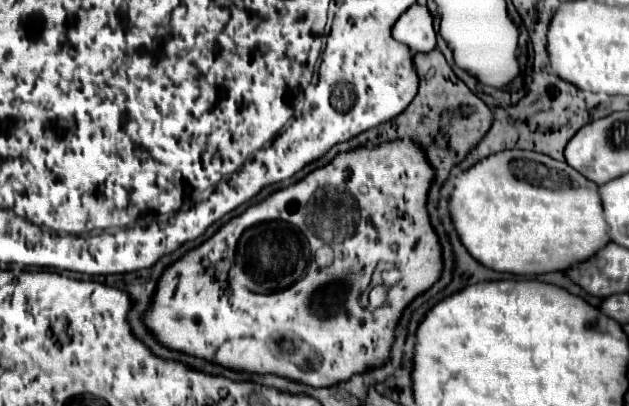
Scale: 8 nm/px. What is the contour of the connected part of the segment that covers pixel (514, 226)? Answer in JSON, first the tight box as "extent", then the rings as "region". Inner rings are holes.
{"extent":[450,150,610,276],"region":[[[528,150],[496,152],[464,172],[450,198],[450,214],[468,252],[480,264],[496,272],[522,276],[560,272],[566,270],[566,266],[574,266],[574,262],[582,262],[582,258],[594,256],[594,250],[600,250],[606,242],[610,242],[602,202],[598,198],[598,184],[590,182],[566,162]]]}

